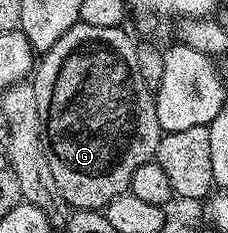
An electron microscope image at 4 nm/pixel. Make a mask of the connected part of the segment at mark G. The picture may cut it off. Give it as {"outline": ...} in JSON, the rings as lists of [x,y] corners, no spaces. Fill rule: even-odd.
{"outline":[[[75,24],[50,51],[39,57],[34,68],[34,94],[38,94],[38,118],[44,135],[46,162],[54,173],[54,182],[62,190],[69,209],[103,210],[114,198],[128,191],[134,170],[153,159],[162,135],[153,89],[146,86],[138,71],[137,41],[124,33],[123,27],[86,26]]]}

